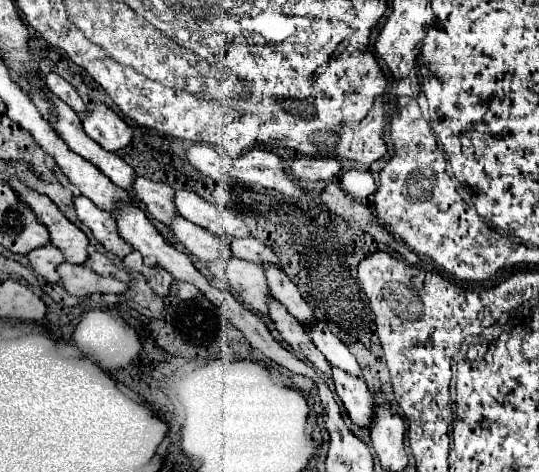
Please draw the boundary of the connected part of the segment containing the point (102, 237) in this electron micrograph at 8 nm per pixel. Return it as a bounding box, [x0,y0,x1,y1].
[72,195,134,257]

